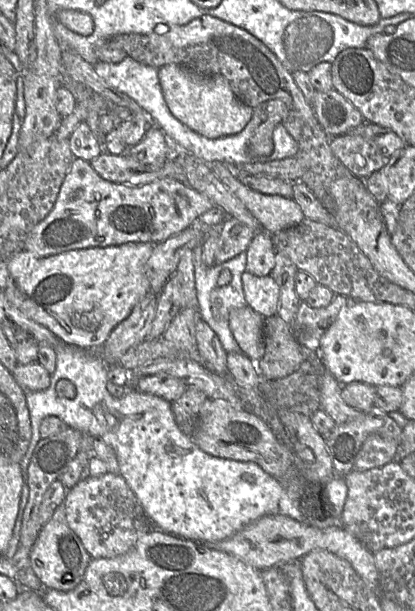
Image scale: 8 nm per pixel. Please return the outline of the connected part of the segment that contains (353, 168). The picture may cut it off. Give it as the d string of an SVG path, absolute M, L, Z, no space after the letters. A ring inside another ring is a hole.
M354 134L331 138L330 148L355 177L364 181L389 162L374 141Z

